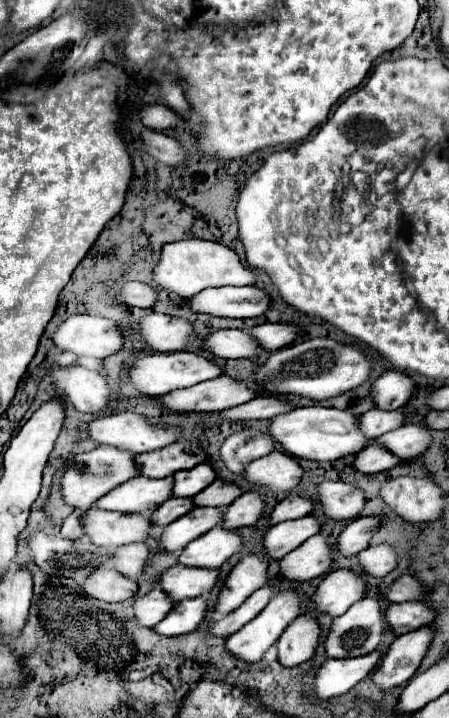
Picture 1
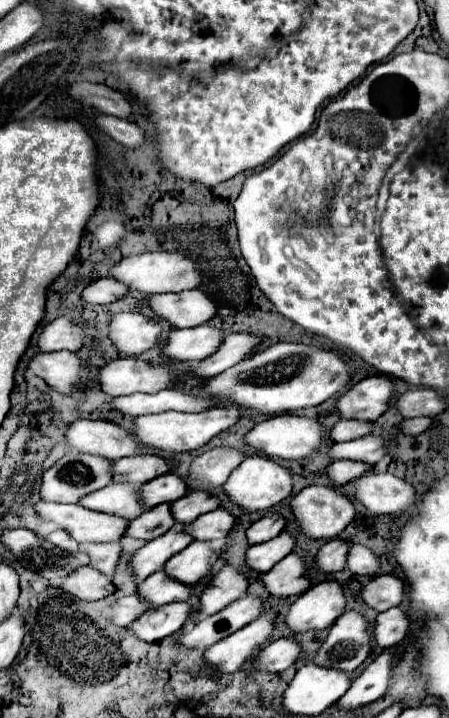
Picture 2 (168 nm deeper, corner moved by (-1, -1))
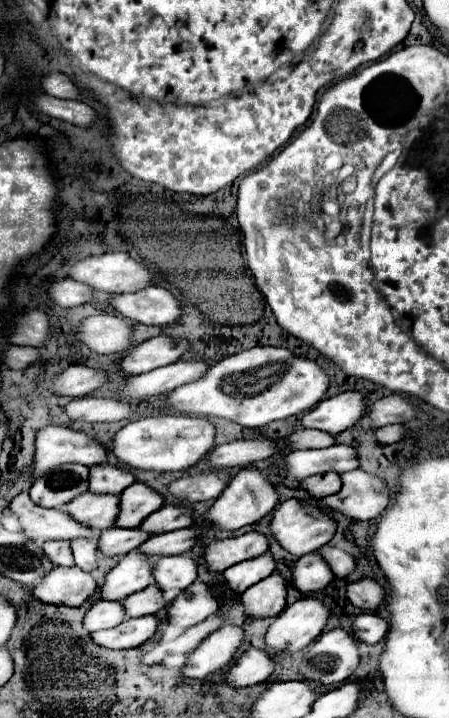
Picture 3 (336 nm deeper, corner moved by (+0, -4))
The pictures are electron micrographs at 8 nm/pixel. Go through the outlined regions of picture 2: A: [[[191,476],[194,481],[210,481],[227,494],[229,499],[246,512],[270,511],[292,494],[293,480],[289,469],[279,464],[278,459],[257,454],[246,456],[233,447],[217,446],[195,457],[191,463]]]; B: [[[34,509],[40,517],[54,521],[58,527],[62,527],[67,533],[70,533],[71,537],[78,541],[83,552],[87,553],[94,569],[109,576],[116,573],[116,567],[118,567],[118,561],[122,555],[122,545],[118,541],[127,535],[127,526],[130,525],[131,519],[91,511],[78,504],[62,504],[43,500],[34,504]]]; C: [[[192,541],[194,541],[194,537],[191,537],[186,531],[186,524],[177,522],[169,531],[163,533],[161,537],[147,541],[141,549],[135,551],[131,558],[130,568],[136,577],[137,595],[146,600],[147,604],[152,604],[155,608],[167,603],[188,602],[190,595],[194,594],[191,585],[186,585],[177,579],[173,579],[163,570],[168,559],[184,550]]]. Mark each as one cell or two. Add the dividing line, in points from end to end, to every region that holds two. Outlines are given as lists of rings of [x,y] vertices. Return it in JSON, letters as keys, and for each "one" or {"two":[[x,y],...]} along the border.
{"A":{"two":[[246,456],[231,471],[223,485]]},"B":{"two":[[117,542],[92,542],[84,543],[81,546]]},"C":{"two":[[163,570],[157,570],[136,581]]}}

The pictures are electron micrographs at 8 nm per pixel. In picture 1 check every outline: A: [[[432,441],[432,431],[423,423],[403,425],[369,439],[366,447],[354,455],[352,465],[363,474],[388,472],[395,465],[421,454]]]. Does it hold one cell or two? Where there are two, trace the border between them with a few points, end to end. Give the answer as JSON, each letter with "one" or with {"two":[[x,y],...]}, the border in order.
{"A":{"two":[[366,445],[371,443],[380,444],[403,461]]}}

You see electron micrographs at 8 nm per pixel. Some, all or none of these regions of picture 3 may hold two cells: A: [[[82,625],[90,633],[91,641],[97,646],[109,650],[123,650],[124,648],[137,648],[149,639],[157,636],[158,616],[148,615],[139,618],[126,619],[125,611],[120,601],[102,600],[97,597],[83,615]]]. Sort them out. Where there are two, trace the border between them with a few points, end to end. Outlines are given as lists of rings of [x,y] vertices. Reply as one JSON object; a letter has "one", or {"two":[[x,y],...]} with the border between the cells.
{"A":{"two":[[125,619],[113,627],[96,629],[90,633]]}}

